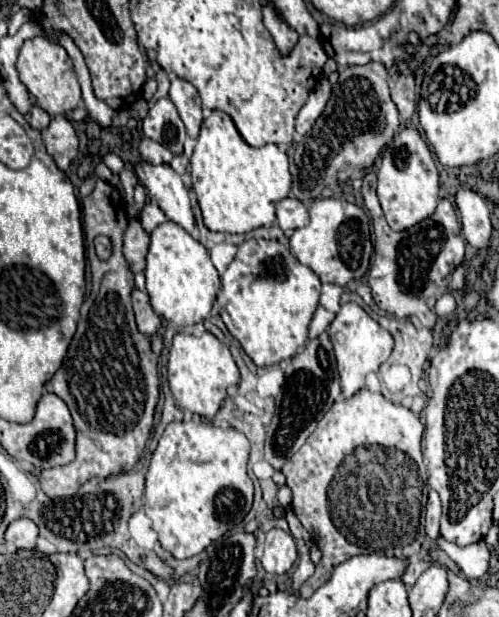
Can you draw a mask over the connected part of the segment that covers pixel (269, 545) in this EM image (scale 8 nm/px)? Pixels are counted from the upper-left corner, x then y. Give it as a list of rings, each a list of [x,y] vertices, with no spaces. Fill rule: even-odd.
[[[271,529],[263,545],[263,569],[271,575],[281,575],[293,567],[297,559],[297,547],[291,533],[283,529]]]

